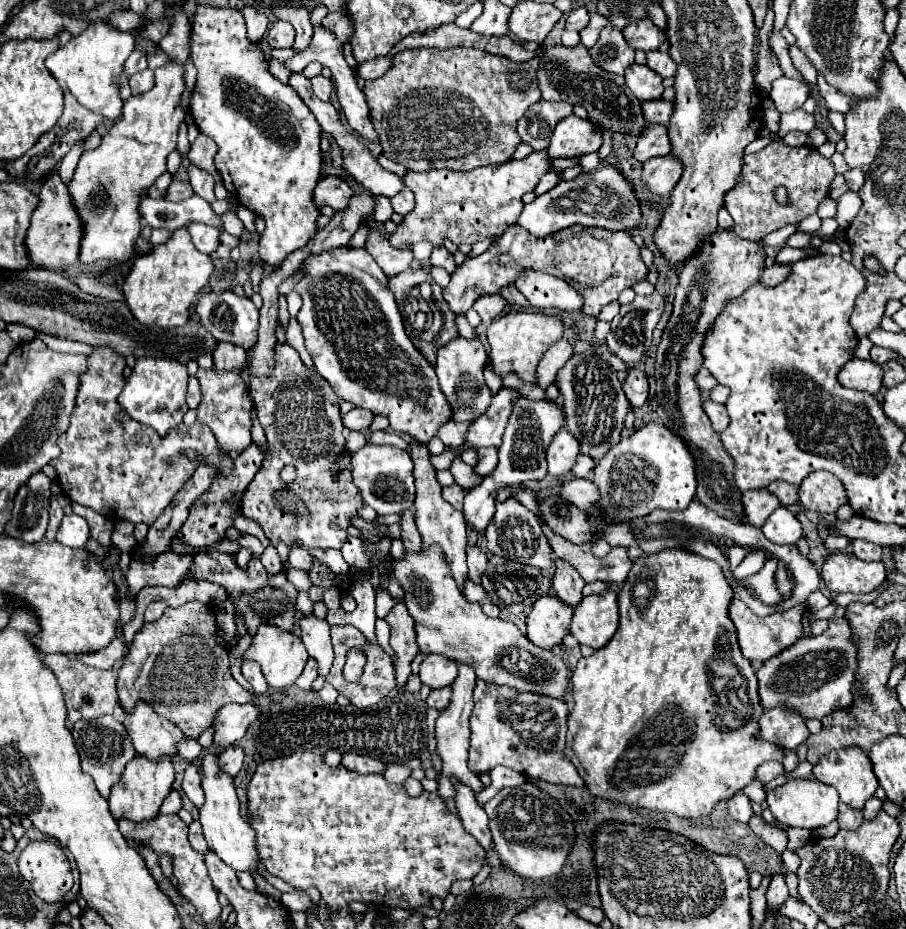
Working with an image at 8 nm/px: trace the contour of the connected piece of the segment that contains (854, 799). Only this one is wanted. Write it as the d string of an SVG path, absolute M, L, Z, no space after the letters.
M840 748L830 750L814 766L814 776L836 788L840 802L850 808L864 808L864 802L874 796L878 788L872 762L862 748Z

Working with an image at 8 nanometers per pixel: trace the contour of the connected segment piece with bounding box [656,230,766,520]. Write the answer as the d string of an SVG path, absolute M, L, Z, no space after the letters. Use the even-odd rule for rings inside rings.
M718 230L718 232L714 232L714 236L708 236L706 244L702 244L702 252L698 252L698 256L694 256L694 260L688 260L686 264L682 264L680 284L678 284L676 296L674 296L674 310L666 324L666 330L662 334L662 342L658 344L658 354L656 354L656 382L658 382L658 388L656 388L658 410L656 412L662 420L662 424L668 430L672 430L678 438L682 438L686 442L690 454L694 456L696 482L698 482L696 498L710 510L718 512L720 516L726 516L728 520L744 520L740 492L734 484L734 462L730 460L730 456L726 456L726 450L720 444L720 436L714 432L706 412L702 410L700 388L694 378L704 362L702 344L704 344L706 334L710 332L716 318L722 314L724 304L730 300L736 300L738 296L742 296L742 292L746 288L750 288L754 282L758 282L758 278L764 270L764 258L766 258L766 252L760 242L746 242L728 230Z

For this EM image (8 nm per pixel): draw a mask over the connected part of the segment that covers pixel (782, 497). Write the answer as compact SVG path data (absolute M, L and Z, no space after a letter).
M774 480L774 482L770 482L766 486L766 490L772 492L774 496L778 496L782 506L792 506L792 504L798 502L798 486L794 486L794 484L786 484L782 480Z

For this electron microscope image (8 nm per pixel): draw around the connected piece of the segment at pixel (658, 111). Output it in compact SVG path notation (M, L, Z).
M650 100L650 102L642 104L642 110L644 110L644 116L646 116L646 122L668 126L674 104L668 102L668 100Z

